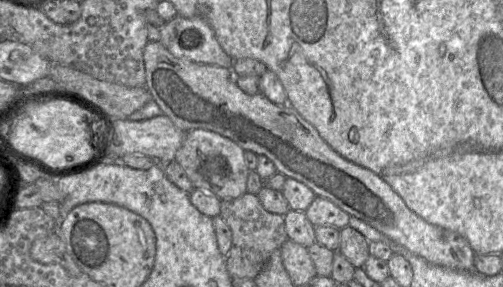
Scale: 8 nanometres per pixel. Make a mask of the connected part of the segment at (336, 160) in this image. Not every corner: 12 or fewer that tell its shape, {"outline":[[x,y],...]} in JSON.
{"outline":[[143,51],[182,131],[204,129],[431,264],[474,271],[469,242],[411,211],[289,104],[231,68]]}

